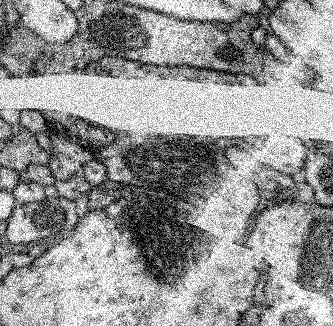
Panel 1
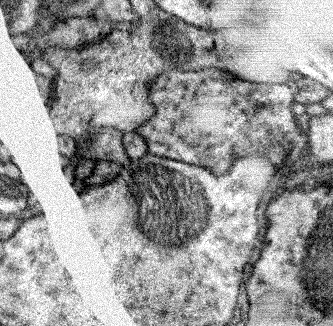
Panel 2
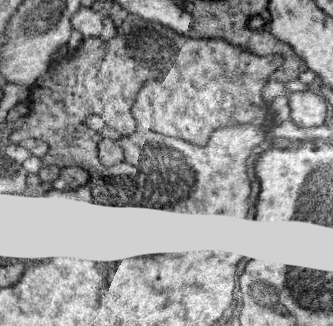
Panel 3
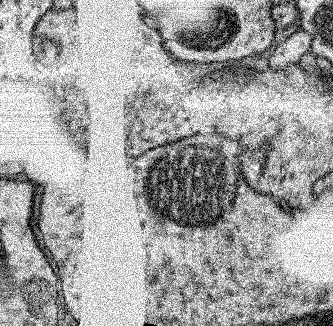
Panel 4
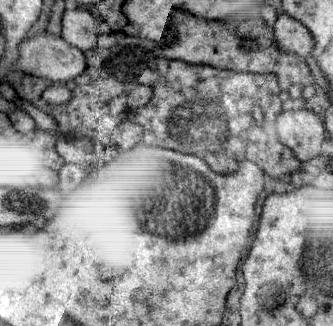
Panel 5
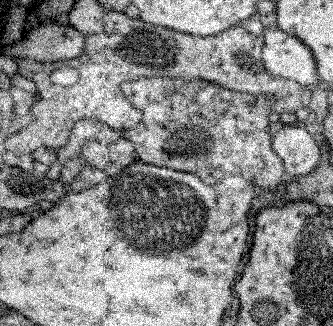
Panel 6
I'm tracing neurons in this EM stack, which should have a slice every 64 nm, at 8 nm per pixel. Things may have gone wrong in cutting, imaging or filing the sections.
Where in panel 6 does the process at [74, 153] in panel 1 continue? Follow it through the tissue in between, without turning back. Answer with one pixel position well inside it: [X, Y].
[74, 167]

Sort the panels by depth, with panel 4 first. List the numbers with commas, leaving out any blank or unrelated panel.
4, 3, 2, 6, 5, 1

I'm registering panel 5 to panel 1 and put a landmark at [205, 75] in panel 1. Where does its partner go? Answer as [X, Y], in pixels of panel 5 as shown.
[224, 77]

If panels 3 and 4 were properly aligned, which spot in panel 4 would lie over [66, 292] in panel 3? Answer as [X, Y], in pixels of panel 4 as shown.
[258, 231]

